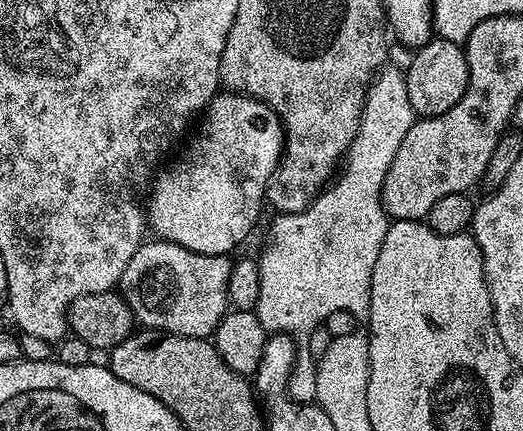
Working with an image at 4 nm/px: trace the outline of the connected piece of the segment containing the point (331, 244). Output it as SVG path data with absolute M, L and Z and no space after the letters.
M391 67L382 68L367 88L363 103L363 115L359 120L359 132L351 142L341 170L328 183L319 196L304 211L292 215L276 214L267 235L263 252L257 255L261 273L261 297L257 297L255 316L268 333L284 331L299 345L309 341L309 333L329 317L329 313L348 311L356 321L363 321L371 313L371 278L373 265L377 265L377 253L381 253L381 241L389 226L387 210L383 208L383 182L405 133L409 133L417 118L412 102L409 101L407 80L404 72Z

